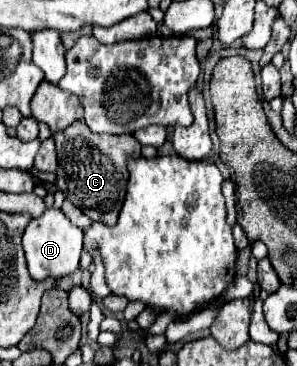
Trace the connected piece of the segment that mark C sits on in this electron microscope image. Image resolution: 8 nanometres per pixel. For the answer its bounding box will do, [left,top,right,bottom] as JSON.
[53,122,141,226]

